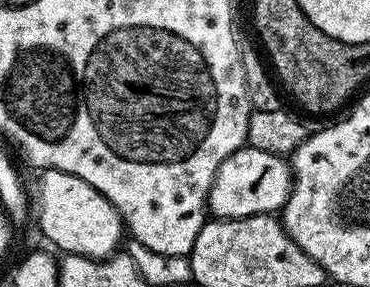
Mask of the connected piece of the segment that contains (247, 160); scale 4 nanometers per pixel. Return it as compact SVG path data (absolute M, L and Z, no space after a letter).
M246 147L223 159L215 171L207 209L214 218L227 221L273 215L284 209L293 183L290 162L284 156Z

